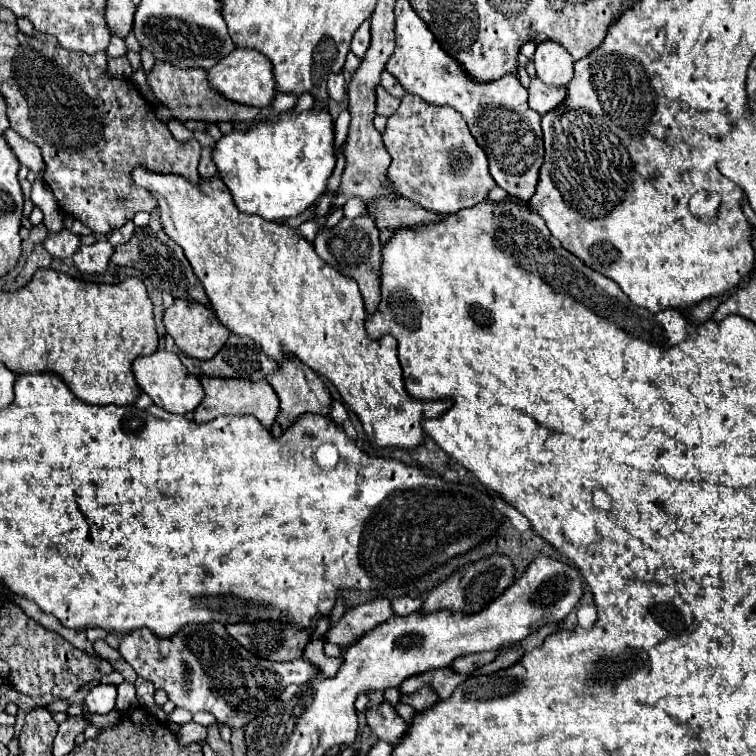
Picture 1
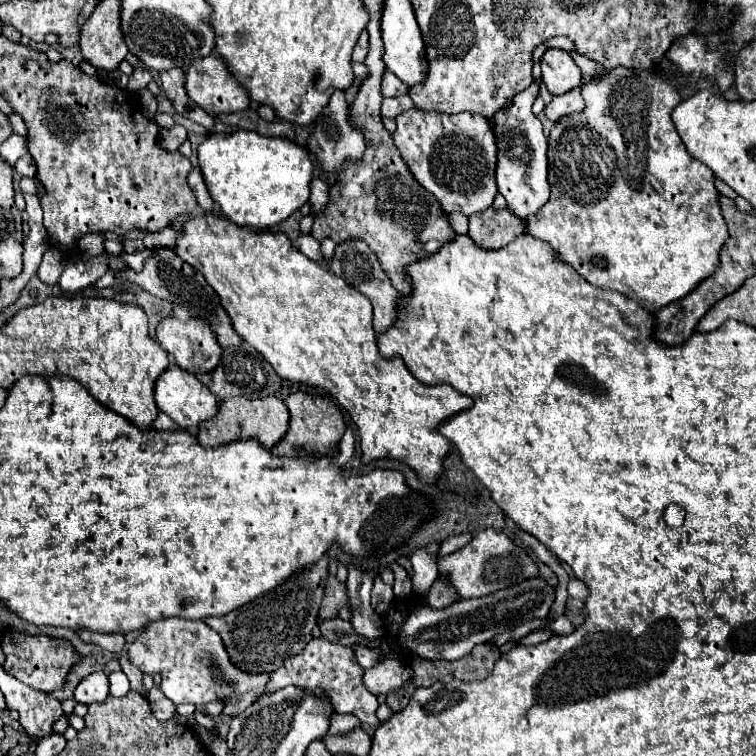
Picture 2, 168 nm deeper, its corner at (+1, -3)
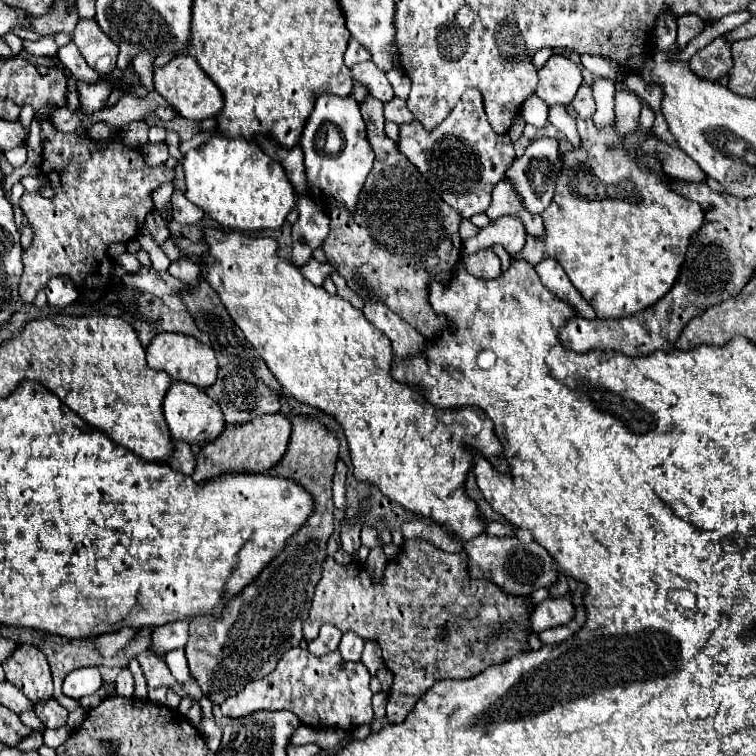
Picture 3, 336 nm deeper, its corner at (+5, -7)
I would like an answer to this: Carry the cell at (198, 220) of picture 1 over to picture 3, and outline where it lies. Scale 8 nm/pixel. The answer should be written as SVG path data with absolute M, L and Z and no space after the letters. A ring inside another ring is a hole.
M207 229L205 243L209 245L209 257L203 257L205 267L201 267L205 281L219 293L235 325L265 359L285 393L295 397L299 403L335 417L343 427L351 463L355 467L355 479L375 485L385 497L421 517L431 519L459 541L471 541L473 537L483 535L485 523L479 507L463 489L473 467L473 455L483 455L501 473L511 471L493 423L483 409L463 407L439 411L415 393L413 387L395 381L391 377L395 361L391 341L365 319L363 311L355 309L339 295L329 295L323 287L315 287L297 267L291 267L289 261L281 261L277 257L275 239L249 237L241 231Z

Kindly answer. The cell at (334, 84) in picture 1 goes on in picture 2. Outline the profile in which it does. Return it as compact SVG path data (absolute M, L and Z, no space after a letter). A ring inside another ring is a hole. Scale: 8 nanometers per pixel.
M335 91L329 99L329 105L319 113L317 121L315 121L315 133L309 137L309 151L317 155L323 171L331 173L331 179L329 179L329 185L335 183L337 179L337 173L341 171L343 167L343 161L347 159L359 159L363 155L363 147L365 147L365 141L363 141L363 135L361 131L353 129L349 125L349 105L345 101L345 95L343 91Z

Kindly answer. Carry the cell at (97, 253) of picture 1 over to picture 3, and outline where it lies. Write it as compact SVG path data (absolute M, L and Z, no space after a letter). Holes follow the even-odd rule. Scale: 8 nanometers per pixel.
M67 277L51 279L51 283L47 283L45 287L45 293L47 293L47 303L53 307L67 307L79 297L75 283L71 283L71 279Z

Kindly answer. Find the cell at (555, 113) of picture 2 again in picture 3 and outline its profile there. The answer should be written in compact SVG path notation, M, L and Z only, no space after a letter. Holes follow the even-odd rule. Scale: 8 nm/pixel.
M583 83L573 99L573 107L579 111L579 115L583 119L587 117L593 117L595 113L595 99L593 99L593 93L591 93L591 87L587 83Z

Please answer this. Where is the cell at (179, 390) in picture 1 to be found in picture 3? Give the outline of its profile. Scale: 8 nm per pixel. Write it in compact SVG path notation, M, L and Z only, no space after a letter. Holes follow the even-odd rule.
M177 381L171 385L171 389L165 395L163 411L165 411L165 421L175 441L185 441L189 445L205 445L205 443L211 443L211 439L215 441L225 429L221 407L213 399L209 399L203 389L189 383Z

